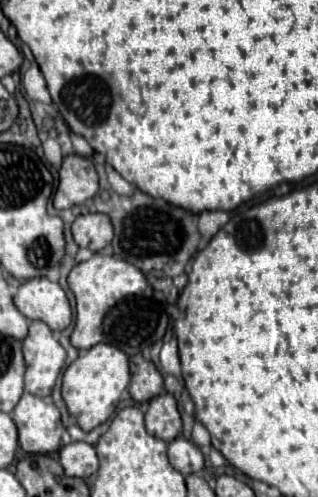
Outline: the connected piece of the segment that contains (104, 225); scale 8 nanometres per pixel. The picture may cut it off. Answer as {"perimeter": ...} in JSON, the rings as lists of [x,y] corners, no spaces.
{"perimeter":[[[80,214],[72,224],[72,234],[78,246],[100,252],[112,242],[114,228],[106,214]]]}

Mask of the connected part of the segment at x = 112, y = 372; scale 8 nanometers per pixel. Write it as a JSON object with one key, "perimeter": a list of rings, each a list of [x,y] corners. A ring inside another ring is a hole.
{"perimeter":[[[96,344],[66,368],[62,376],[62,398],[66,400],[68,412],[76,418],[76,424],[90,432],[112,416],[120,402],[120,394],[128,388],[128,382],[130,382],[128,356],[116,346]]]}

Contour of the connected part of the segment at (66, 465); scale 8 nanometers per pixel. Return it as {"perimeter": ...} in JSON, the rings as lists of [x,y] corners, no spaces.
{"perimeter":[[[72,442],[60,450],[60,464],[68,476],[88,478],[98,470],[98,456],[94,446],[86,442]]]}

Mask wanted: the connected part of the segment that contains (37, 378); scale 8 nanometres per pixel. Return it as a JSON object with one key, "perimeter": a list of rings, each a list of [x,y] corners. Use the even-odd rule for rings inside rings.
{"perimeter":[[[42,320],[30,322],[30,332],[24,340],[22,350],[26,360],[26,390],[40,398],[50,396],[56,378],[64,366],[66,350],[54,338],[48,324],[44,324]]]}

